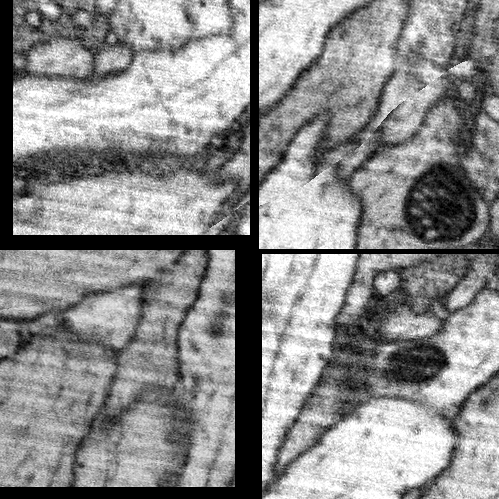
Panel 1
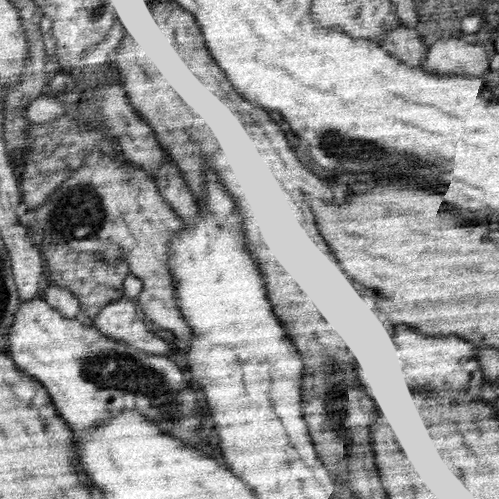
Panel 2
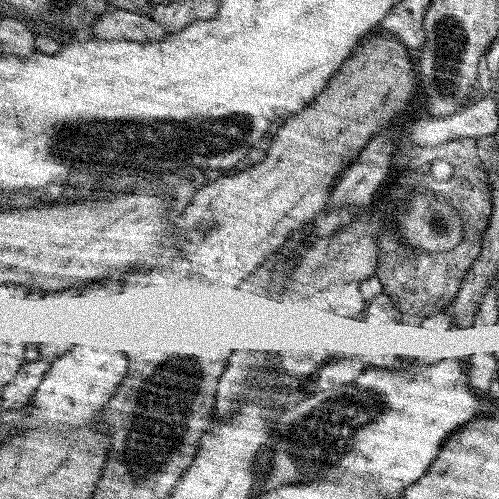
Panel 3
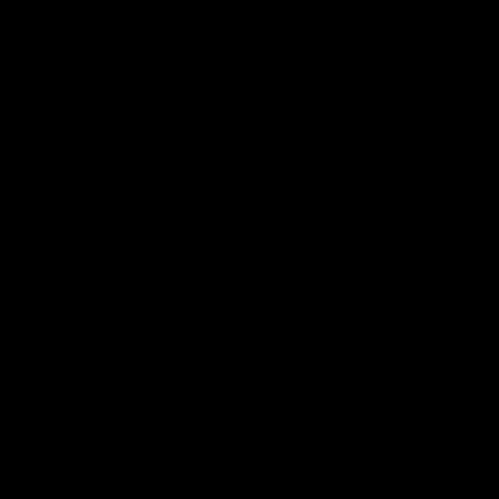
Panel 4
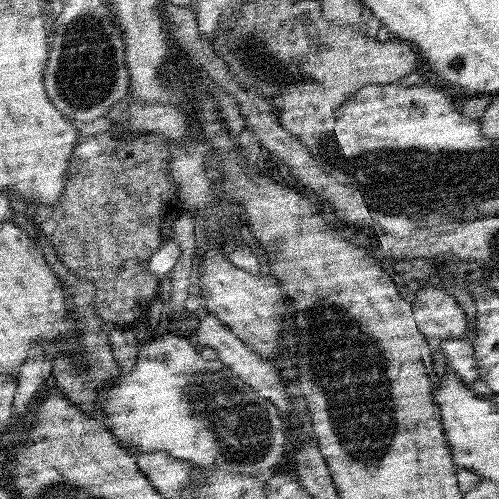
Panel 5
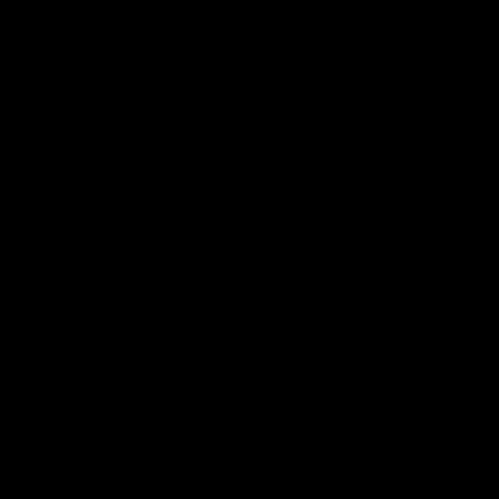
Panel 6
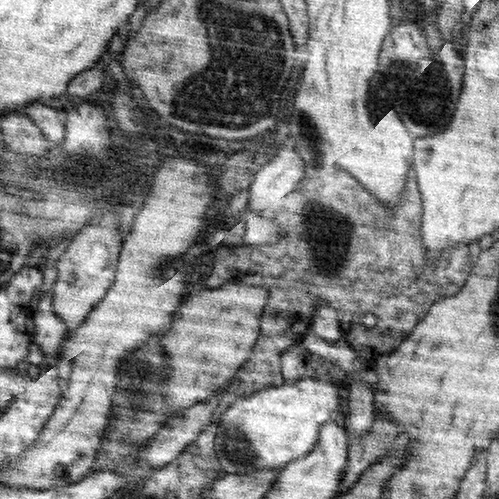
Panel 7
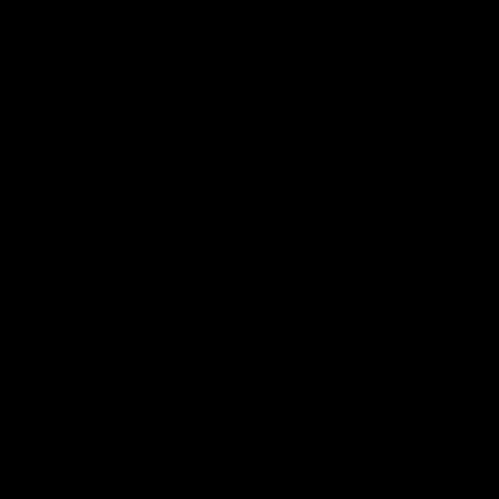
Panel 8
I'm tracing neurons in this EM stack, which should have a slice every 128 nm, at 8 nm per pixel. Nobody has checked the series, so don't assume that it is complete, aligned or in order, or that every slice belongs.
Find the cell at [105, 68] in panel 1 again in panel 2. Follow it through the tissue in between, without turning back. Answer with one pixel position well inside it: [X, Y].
[403, 42]

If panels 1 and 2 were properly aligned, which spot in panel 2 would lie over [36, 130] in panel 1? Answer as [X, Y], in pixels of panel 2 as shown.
[481, 160]

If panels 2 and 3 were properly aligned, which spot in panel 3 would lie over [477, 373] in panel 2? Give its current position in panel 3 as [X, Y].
[50, 367]

